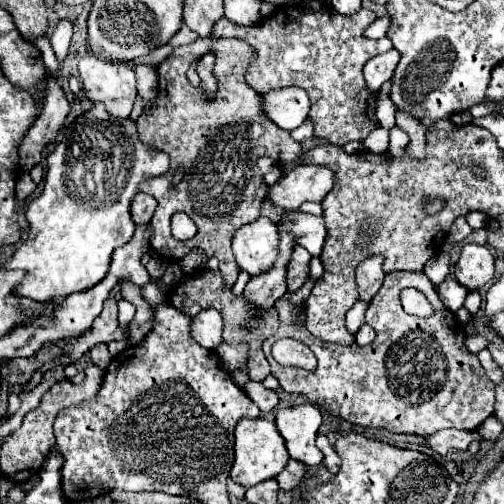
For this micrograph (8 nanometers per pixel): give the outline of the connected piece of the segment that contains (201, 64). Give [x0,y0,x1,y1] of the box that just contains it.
[196,51,214,85]

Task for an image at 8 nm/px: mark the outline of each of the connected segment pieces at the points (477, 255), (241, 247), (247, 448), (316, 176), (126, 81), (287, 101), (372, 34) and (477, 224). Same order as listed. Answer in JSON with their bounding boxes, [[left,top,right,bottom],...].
[[454,245,494,291],[232,217,280,275],[230,419,290,487],[266,165,334,211],[78,57,138,119],[262,87,310,129],[364,17,390,39],[466,211,488,229]]

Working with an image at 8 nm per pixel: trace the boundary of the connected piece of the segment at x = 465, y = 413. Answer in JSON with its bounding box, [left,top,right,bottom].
[264,271,494,435]

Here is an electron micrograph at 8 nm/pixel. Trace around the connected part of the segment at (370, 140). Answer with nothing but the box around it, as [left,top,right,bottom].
[362,127,388,153]

